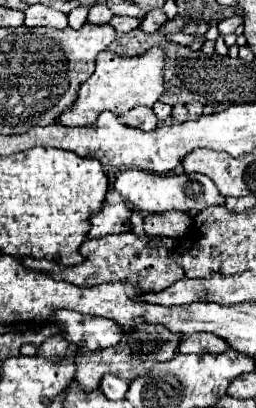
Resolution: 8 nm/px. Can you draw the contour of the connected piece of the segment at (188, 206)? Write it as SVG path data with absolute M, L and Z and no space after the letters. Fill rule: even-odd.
M128 169L122 171L120 177L114 183L114 191L118 191L124 199L124 203L128 203L130 207L134 207L136 211L142 213L164 213L164 211L186 211L186 213L198 213L206 207L212 205L224 205L224 197L220 195L218 199L218 189L214 185L212 179L208 179L206 175L154 175L148 171L138 171L138 169Z

